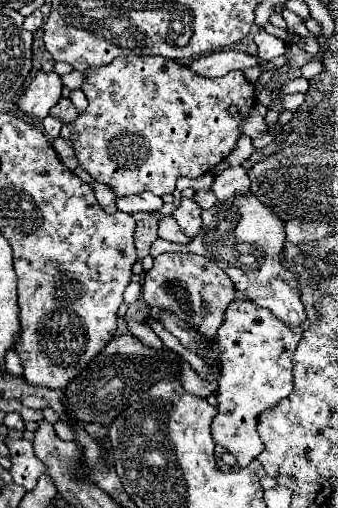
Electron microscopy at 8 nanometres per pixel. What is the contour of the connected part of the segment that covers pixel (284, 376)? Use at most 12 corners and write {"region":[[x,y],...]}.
{"region":[[235,300],[217,330],[223,364],[215,444],[241,468],[263,452],[257,416],[293,392],[293,352],[303,326]]}

